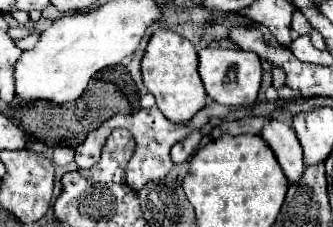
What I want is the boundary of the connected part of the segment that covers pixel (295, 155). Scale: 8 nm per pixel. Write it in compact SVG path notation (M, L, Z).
M272 119L270 123L264 125L262 139L274 151L288 183L300 181L302 173L304 173L304 155L302 155L302 147L300 147L300 141L298 141L294 129L286 123Z

